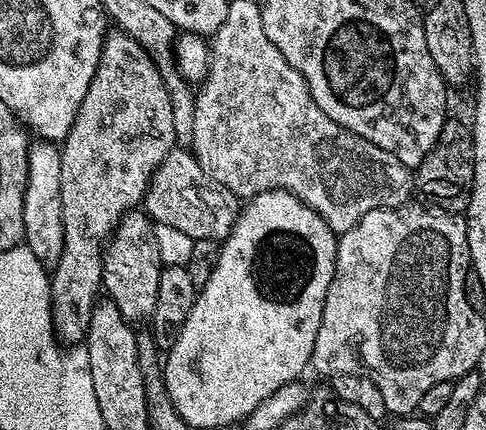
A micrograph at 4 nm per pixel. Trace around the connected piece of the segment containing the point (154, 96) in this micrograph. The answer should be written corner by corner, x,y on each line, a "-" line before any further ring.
124,31
106,32
105,42
99,55
99,67
91,79
91,87
87,87
87,95
83,95
83,103
75,115
75,123
71,123
71,131
65,140
60,142
61,166
59,167
59,187
63,199
63,255
59,255
56,265
51,269
49,283
49,298
51,299
51,311
53,312
53,331
57,334
57,340
62,343
81,343
85,340
85,332
91,323
91,311
95,308
102,292
101,272
105,266
104,248
110,237
113,236
117,224
123,219
125,213
132,213
144,202
145,192
149,190
149,181
153,173
163,163
163,159
175,148
177,136
175,135
175,119
171,115
171,99
157,66
153,64
153,58
141,46
134,37

